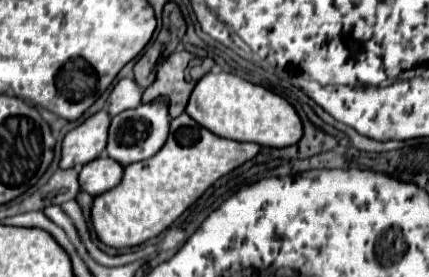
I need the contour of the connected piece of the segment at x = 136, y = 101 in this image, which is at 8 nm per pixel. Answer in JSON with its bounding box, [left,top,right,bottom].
[108,79,142,117]

